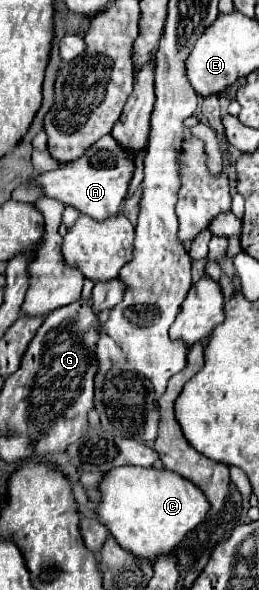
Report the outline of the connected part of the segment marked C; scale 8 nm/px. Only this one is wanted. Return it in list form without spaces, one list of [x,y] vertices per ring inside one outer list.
[[[117,467],[103,475],[99,483],[99,503],[95,507],[97,519],[109,529],[109,533],[115,537],[115,541],[135,557],[143,557],[153,561],[159,555],[171,553],[175,545],[191,531],[203,517],[207,515],[207,497],[199,493],[199,487],[195,487],[191,481],[183,479],[179,473],[167,471],[167,469],[153,469],[153,467]]]

